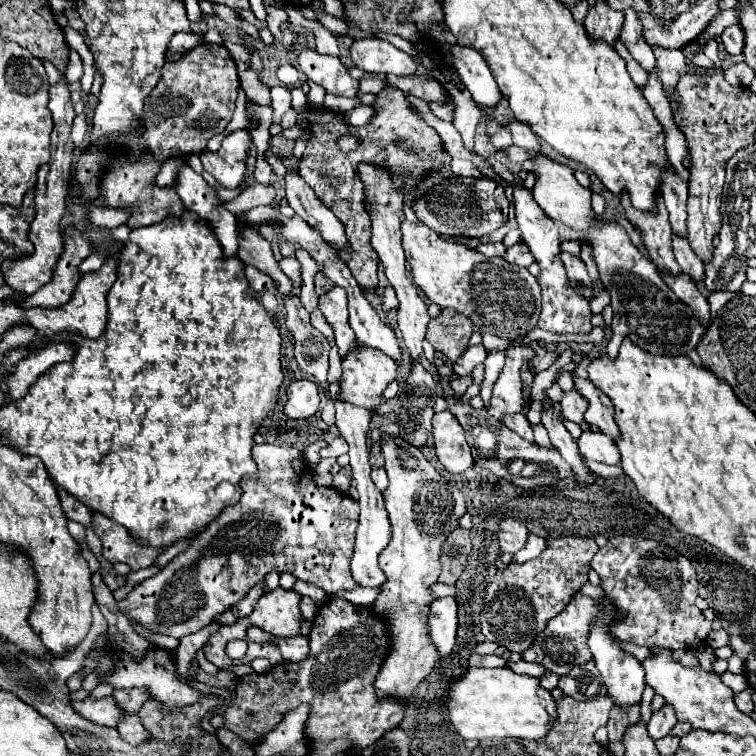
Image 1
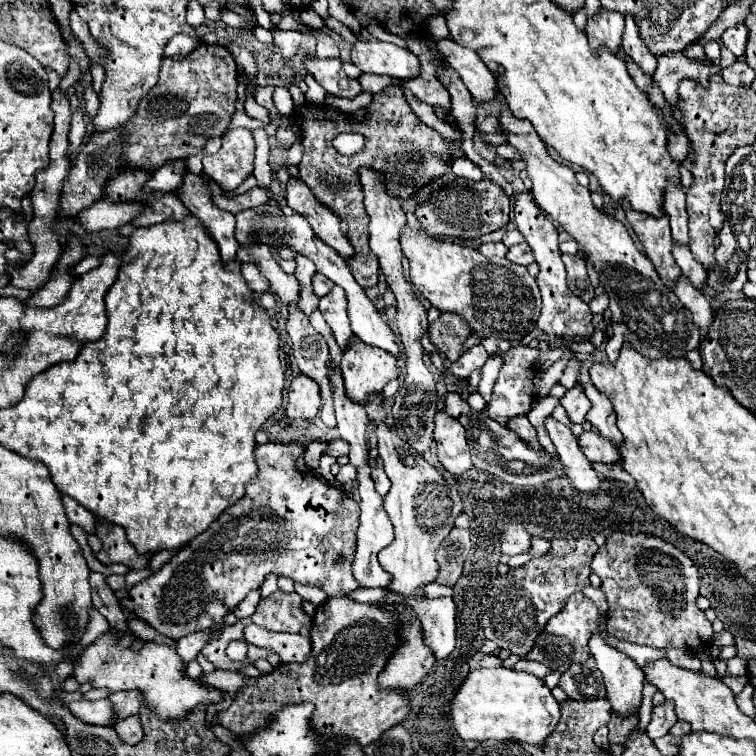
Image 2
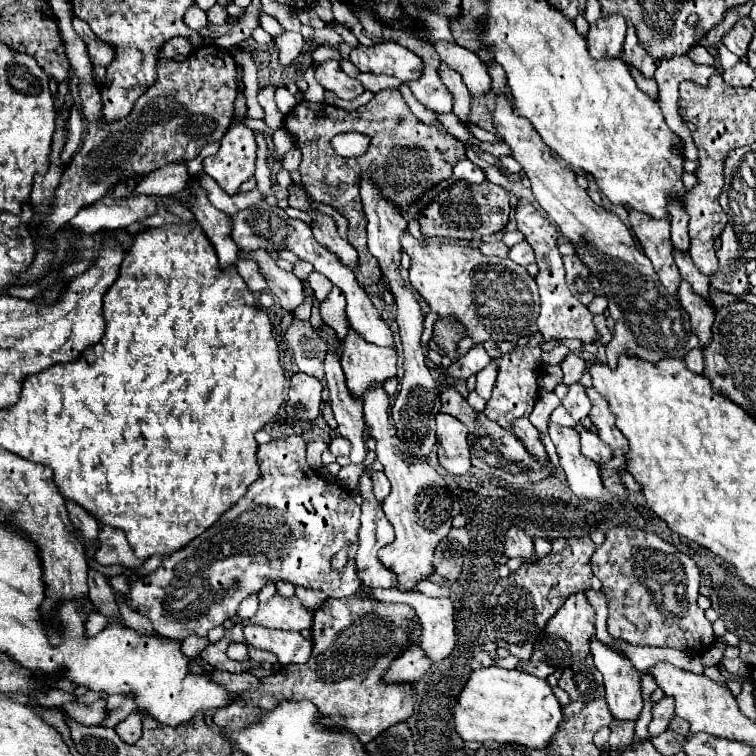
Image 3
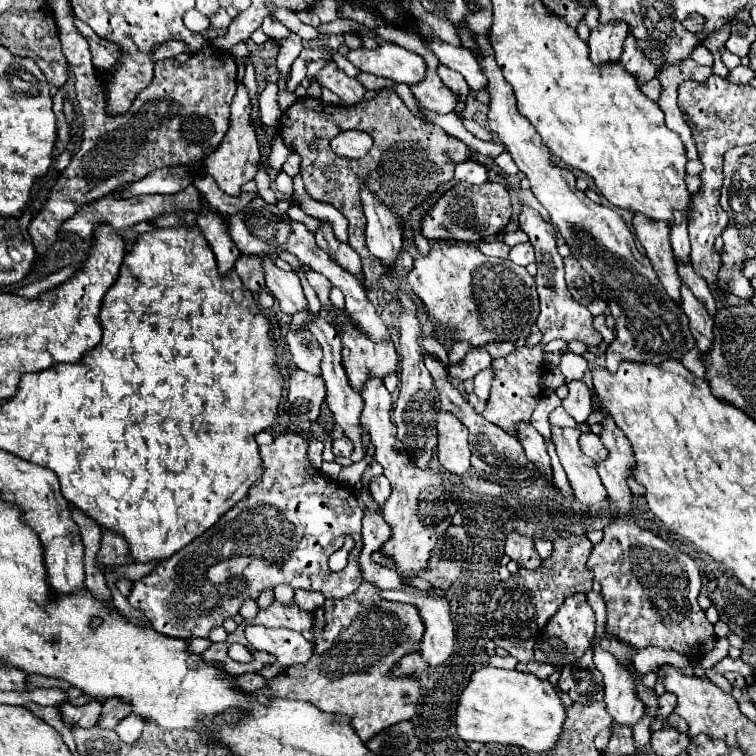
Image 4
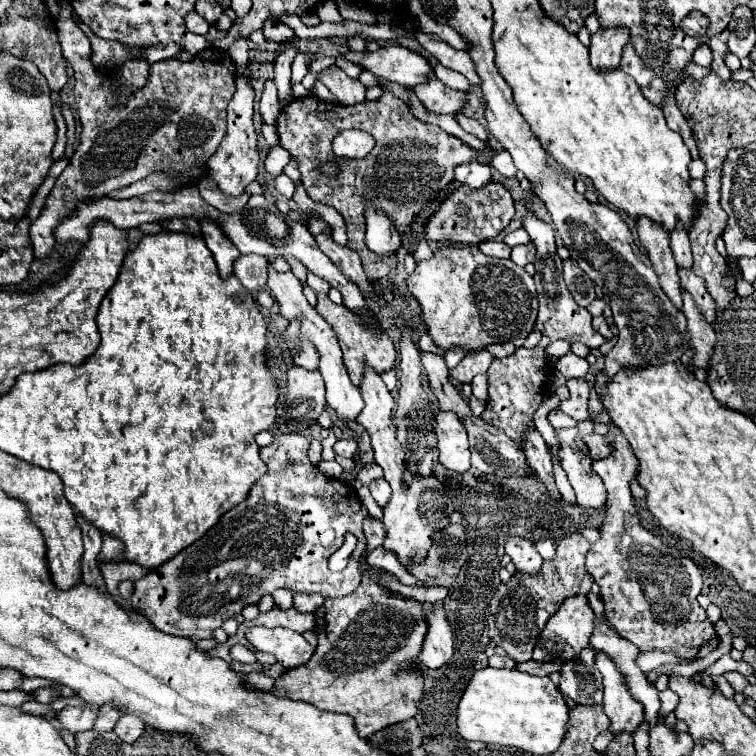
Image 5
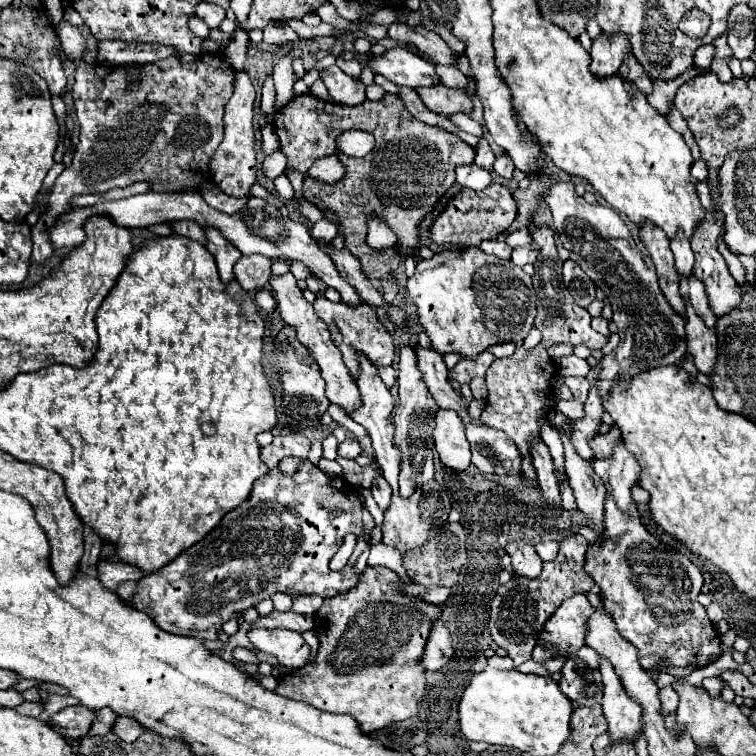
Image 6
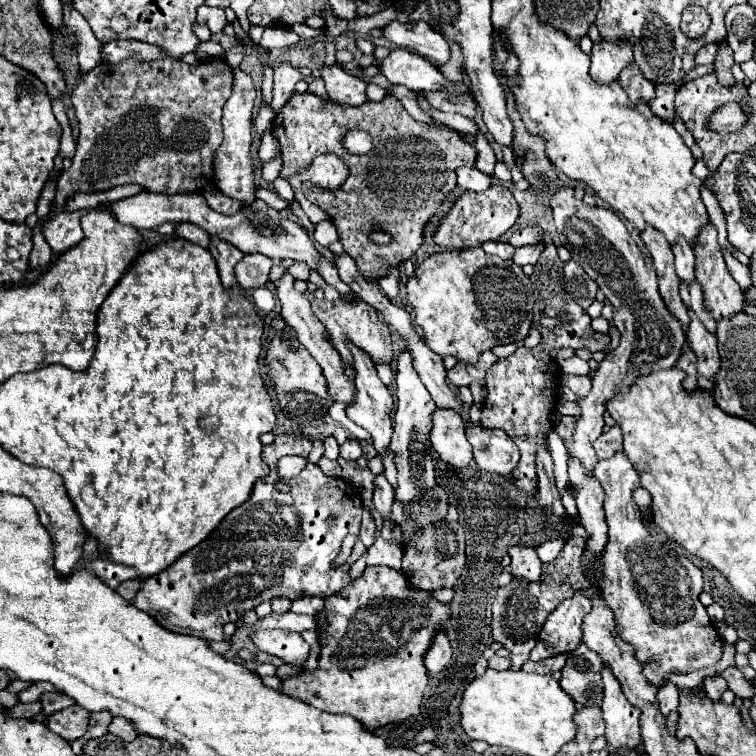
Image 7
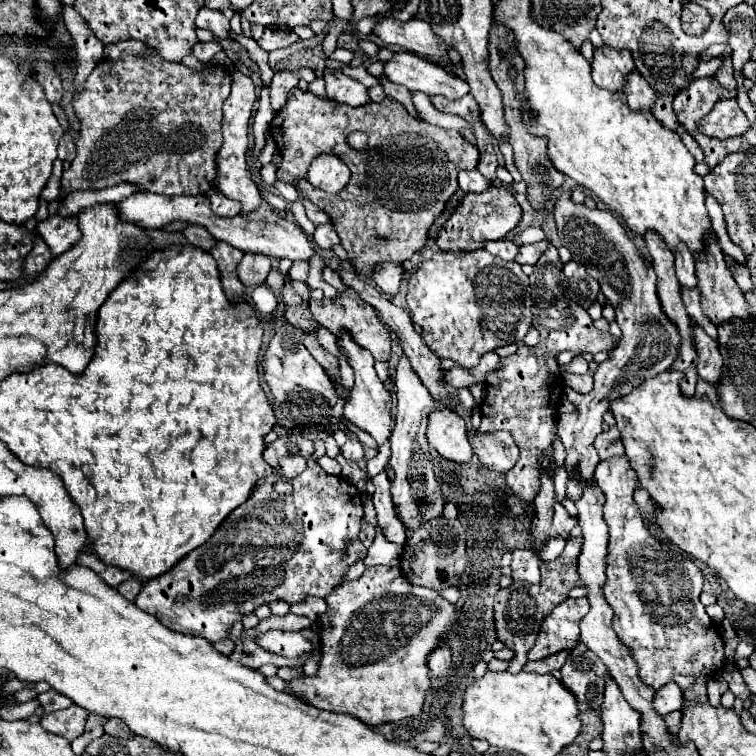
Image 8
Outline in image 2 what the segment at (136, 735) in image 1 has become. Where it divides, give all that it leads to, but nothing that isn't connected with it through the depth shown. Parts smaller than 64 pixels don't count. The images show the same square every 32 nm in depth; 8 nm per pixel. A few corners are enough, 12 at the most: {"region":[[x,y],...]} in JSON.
{"region":[[140,716],[116,722],[116,732],[126,744],[144,738]]}

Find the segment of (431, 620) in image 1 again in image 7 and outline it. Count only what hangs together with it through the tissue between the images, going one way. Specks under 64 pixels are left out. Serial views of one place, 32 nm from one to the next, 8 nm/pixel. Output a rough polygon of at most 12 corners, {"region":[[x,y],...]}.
{"region":[[440,628],[432,636],[424,666],[442,672],[452,656],[450,638]]}

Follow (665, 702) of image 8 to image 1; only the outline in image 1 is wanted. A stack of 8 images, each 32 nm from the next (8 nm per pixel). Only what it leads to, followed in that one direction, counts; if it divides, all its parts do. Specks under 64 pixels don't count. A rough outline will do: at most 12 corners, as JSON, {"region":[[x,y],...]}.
{"region":[[664,706],[652,714],[648,734],[654,740],[668,736],[678,720]]}

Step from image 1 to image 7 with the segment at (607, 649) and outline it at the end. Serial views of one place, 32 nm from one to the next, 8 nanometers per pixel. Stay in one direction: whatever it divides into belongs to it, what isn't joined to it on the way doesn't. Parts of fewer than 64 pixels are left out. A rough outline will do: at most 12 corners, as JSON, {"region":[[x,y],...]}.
{"region":[[604,664],[608,752],[636,748],[640,708],[628,702],[620,682]]}

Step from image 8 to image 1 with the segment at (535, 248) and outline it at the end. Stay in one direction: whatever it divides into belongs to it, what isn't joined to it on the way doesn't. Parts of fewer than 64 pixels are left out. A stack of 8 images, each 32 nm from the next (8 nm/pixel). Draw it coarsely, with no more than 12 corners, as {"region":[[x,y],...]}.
{"region":[[524,242],[506,250],[504,260],[528,268],[534,262]]}

